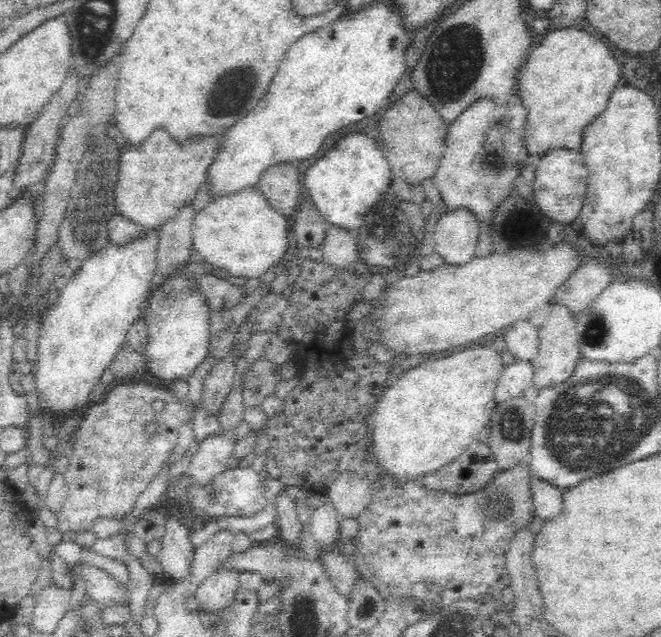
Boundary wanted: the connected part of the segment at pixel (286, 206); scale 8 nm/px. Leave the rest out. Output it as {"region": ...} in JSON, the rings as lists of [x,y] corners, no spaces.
{"region":[[[276,160],[268,166],[264,166],[254,182],[256,188],[259,188],[266,198],[266,201],[278,210],[282,215],[289,216],[294,212],[298,204],[298,196],[301,193],[301,185],[299,182],[298,169],[292,165],[291,160]]]}

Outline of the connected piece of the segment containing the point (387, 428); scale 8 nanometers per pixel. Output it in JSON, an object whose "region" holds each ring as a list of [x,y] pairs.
{"region":[[[474,342],[458,348],[458,352],[428,358],[398,376],[398,380],[384,390],[374,410],[374,442],[378,465],[382,465],[396,479],[414,479],[438,470],[452,462],[468,445],[475,443],[480,432],[487,429],[494,405],[495,390],[505,362],[491,344],[480,346]]]}

